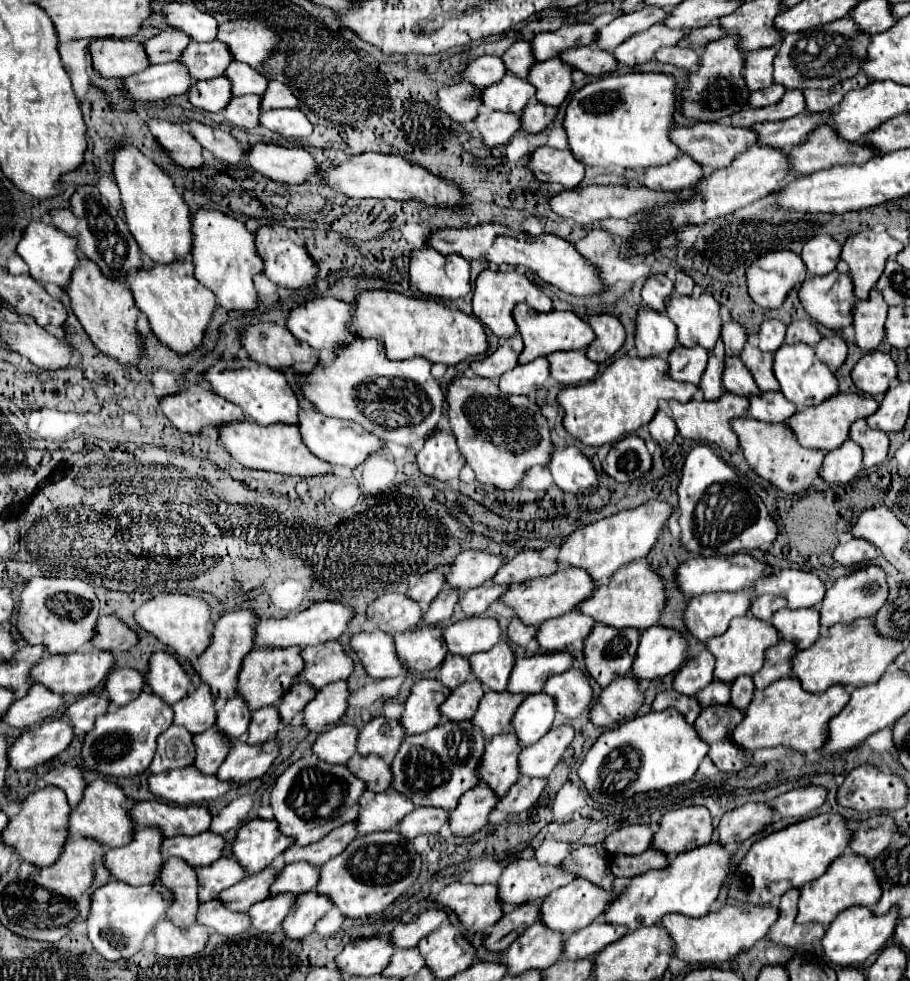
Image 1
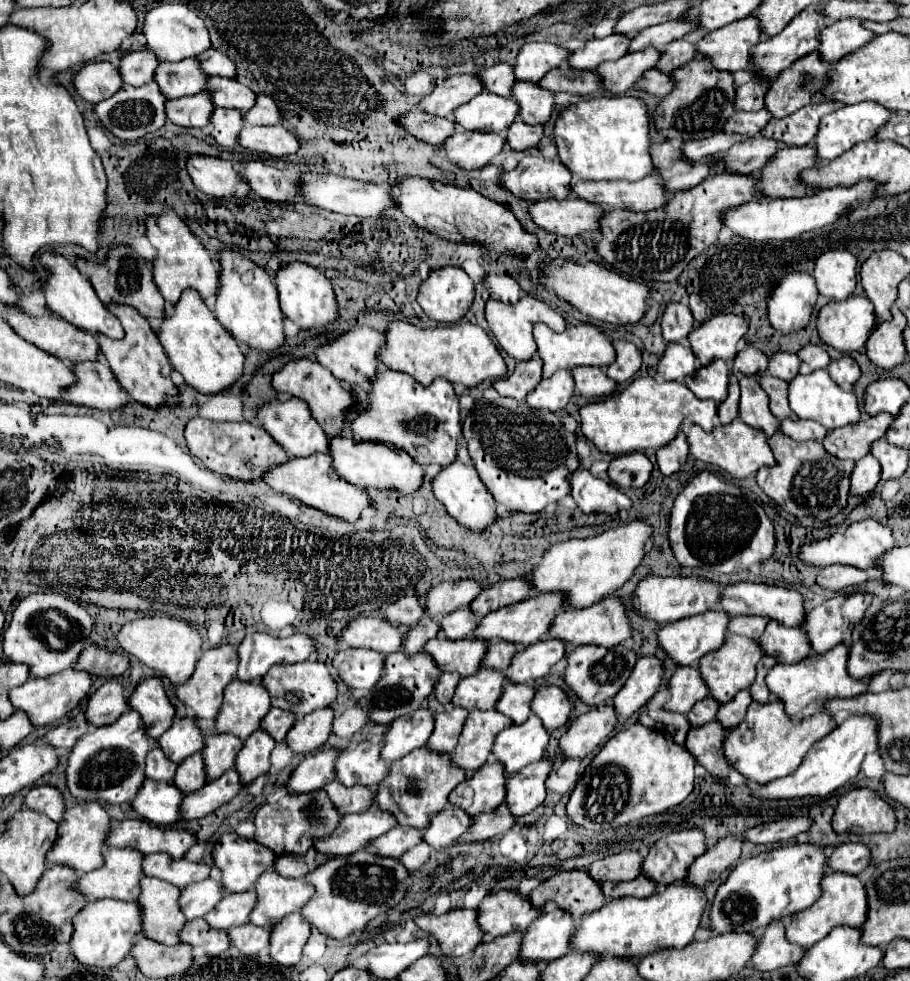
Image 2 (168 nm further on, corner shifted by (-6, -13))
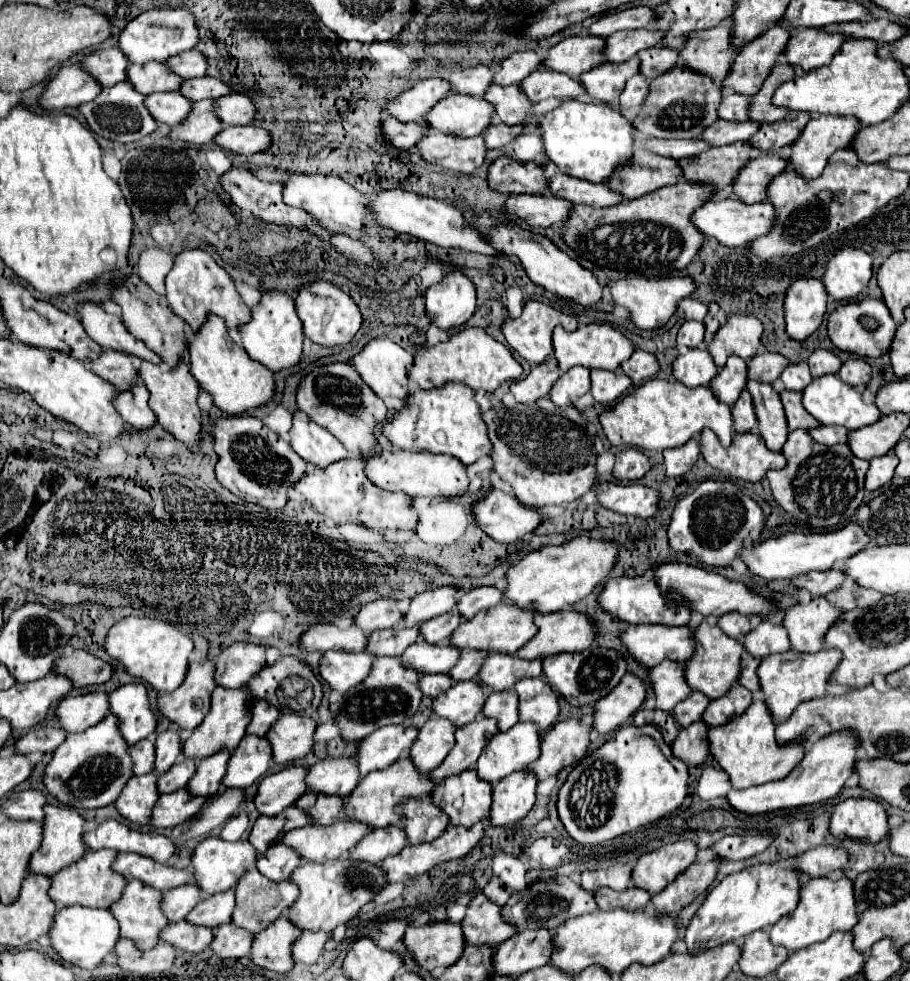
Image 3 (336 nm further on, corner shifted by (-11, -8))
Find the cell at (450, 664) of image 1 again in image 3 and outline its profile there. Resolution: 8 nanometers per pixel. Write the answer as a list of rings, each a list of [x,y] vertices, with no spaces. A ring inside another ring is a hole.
[[[422,675],[420,677],[420,691],[426,695],[426,697],[438,697],[442,695],[446,689],[450,689],[454,685],[452,679],[448,679],[448,675]]]

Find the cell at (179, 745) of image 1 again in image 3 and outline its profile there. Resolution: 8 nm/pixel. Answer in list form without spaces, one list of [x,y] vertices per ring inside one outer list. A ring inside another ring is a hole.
[[[142,739],[140,743],[134,743],[128,747],[128,753],[132,755],[132,773],[144,775],[152,771],[154,765],[154,743],[150,739]]]

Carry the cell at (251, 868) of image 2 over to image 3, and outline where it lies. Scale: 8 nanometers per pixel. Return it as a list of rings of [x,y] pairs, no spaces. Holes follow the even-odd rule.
[[[208,837],[204,841],[198,843],[198,847],[192,853],[192,875],[194,875],[194,883],[200,887],[202,893],[206,895],[214,895],[214,893],[222,893],[228,891],[236,885],[236,881],[248,871],[252,869],[256,863],[256,851],[248,841],[236,841],[236,843],[228,843],[222,841],[220,837]]]

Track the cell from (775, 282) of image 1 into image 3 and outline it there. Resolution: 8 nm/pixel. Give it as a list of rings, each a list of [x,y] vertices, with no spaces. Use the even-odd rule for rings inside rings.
[[[798,279],[790,285],[784,301],[786,331],[792,339],[808,339],[822,323],[826,313],[826,291],[818,279]]]

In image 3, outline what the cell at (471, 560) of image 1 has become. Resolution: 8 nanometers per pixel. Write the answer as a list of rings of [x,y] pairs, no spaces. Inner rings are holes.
[[[436,587],[436,589],[416,595],[410,603],[410,609],[404,613],[406,627],[414,627],[432,617],[454,611],[456,609],[456,599],[454,599],[456,593],[458,593],[456,587]]]

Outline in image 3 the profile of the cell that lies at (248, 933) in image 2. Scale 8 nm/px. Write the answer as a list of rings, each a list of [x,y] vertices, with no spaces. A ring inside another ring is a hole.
[[[226,923],[224,927],[218,927],[218,931],[214,933],[210,949],[220,959],[240,959],[250,953],[252,941],[252,933],[244,931],[242,927],[234,927],[232,923]]]

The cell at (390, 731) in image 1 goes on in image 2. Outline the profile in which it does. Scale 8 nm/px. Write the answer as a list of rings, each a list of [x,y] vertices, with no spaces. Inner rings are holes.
[[[363,740],[353,750],[347,748],[337,760],[337,780],[345,786],[375,786],[383,780],[383,772],[387,772],[389,764],[379,756],[383,750],[383,740],[371,742]]]

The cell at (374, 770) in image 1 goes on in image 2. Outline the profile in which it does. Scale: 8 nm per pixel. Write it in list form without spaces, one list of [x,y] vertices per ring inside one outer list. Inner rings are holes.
[[[333,780],[331,784],[325,786],[325,790],[329,792],[329,798],[343,814],[363,812],[373,806],[371,804],[371,788],[363,788],[363,786],[347,788],[347,786],[339,784],[339,780]]]

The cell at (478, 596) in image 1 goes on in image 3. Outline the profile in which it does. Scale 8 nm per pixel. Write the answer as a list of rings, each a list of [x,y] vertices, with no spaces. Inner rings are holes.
[[[456,611],[438,615],[438,617],[420,625],[420,635],[426,643],[448,645],[448,639],[454,633],[454,629],[460,625],[460,621],[462,621],[462,617]]]

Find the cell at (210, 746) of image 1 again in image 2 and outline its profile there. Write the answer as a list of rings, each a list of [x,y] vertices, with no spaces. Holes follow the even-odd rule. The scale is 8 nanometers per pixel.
[[[201,752],[191,754],[189,758],[185,758],[179,764],[173,784],[177,788],[181,788],[183,792],[187,792],[187,794],[195,792],[195,790],[203,788],[203,784],[207,784],[207,776],[203,772],[203,756],[201,756]]]

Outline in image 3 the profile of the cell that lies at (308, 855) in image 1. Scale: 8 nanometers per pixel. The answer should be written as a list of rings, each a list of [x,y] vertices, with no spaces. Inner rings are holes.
[[[276,843],[276,847],[268,847],[264,855],[258,855],[256,869],[272,881],[286,881],[300,861],[302,859],[290,847]]]

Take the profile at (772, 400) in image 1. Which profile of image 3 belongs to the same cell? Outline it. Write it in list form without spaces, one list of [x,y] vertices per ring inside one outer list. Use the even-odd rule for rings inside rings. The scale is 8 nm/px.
[[[822,425],[822,427],[816,427],[810,431],[810,435],[818,441],[818,443],[824,443],[824,445],[834,445],[834,443],[846,443],[848,441],[848,429],[846,427],[834,427],[834,425]]]

